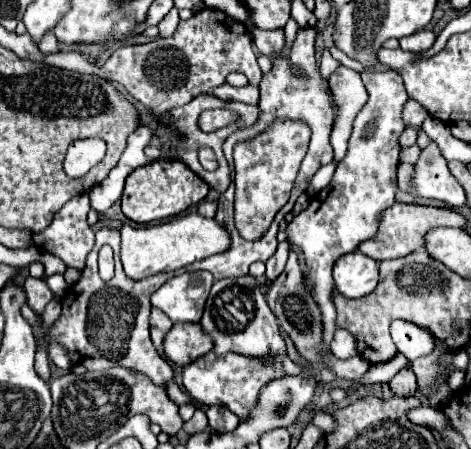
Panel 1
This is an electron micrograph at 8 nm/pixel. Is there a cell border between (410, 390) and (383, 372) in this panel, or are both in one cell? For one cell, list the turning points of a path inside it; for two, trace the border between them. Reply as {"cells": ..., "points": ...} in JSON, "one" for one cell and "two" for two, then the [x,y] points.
{"cells":"two","points":[[389,383],[392,381],[392,378],[396,376],[396,374],[398,374],[398,372],[412,368]]}

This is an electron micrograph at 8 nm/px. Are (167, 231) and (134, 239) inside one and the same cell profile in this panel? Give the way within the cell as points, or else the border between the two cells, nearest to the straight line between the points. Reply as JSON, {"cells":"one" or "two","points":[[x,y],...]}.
{"cells":"one","points":[[151,236]]}

